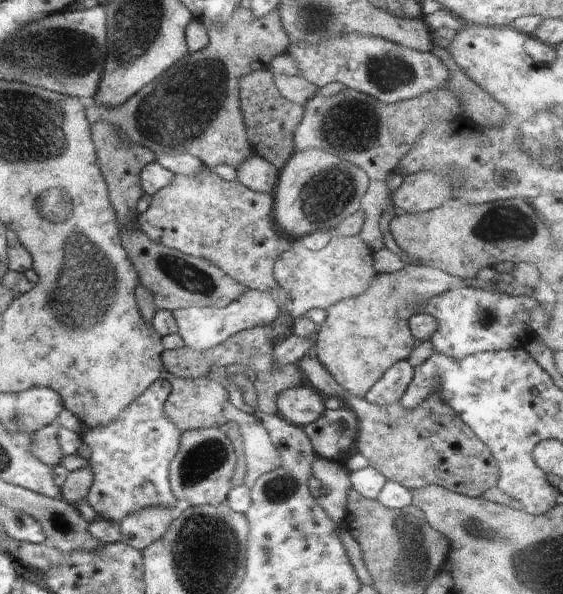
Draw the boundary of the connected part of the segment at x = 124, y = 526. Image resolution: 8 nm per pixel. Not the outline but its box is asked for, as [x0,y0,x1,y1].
[120,501,189,551]

